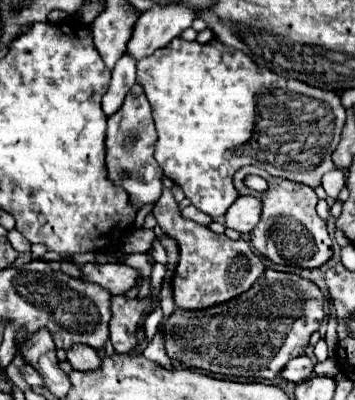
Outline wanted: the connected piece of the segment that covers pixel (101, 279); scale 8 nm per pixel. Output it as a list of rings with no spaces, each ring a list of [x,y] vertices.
[[[85,264],[83,266],[85,282],[101,284],[113,296],[121,296],[137,286],[139,272],[125,264]]]

